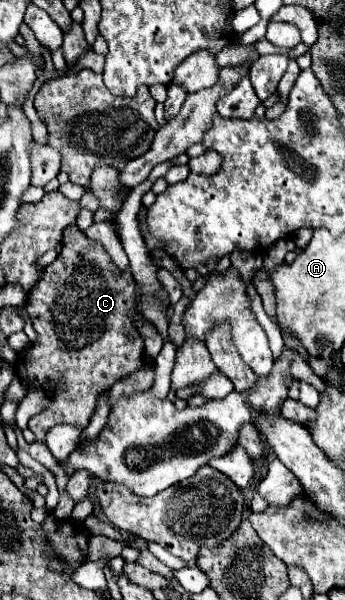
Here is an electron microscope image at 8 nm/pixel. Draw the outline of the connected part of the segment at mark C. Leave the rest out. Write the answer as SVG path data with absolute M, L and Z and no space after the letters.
M76 225L64 229L58 259L44 269L44 277L28 295L26 311L38 335L36 345L18 353L16 375L28 387L42 387L54 377L62 377L62 389L50 395L52 403L28 421L28 429L38 441L54 423L86 427L96 397L116 381L144 367L144 341L130 321L130 311L138 311L136 283L130 269L120 273L108 253L92 243Z

